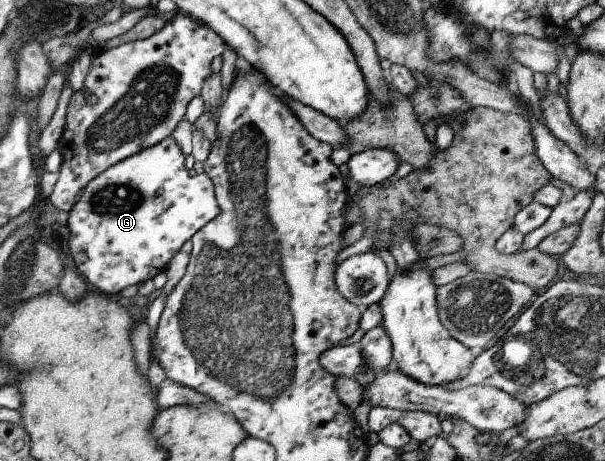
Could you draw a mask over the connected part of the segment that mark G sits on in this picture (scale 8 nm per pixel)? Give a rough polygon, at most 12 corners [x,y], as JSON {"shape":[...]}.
{"shape":[[165,137],[68,212],[74,269],[113,295],[218,213]]}

